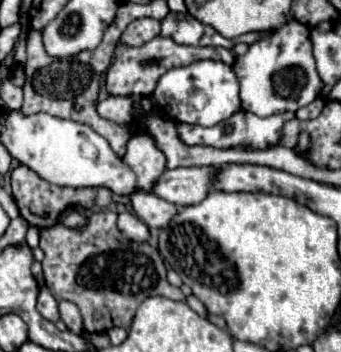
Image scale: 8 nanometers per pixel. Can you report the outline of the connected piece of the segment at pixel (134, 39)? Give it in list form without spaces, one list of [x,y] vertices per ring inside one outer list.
[[[134,19],[126,27],[126,31],[122,33],[120,41],[128,47],[140,47],[158,35],[160,35],[160,21],[156,21],[156,19]]]

